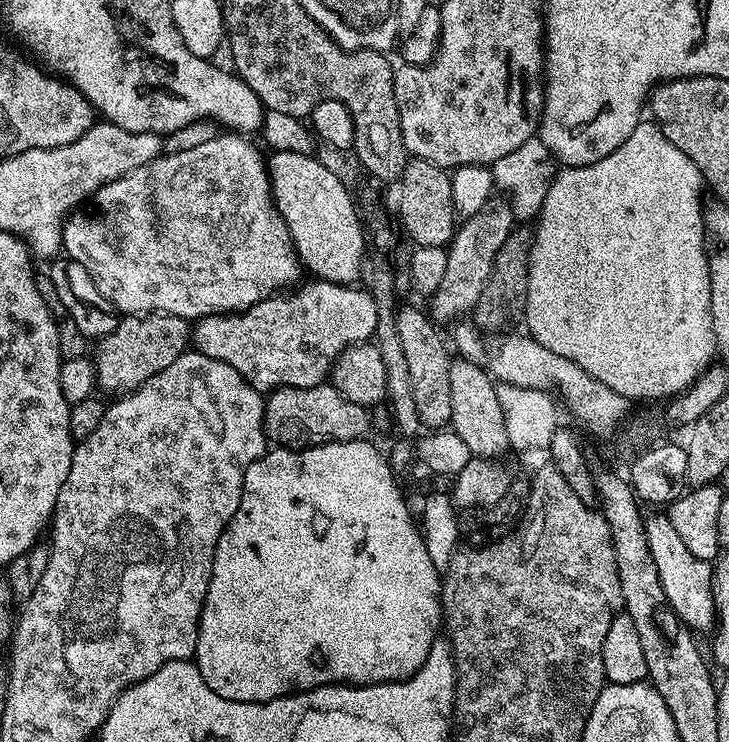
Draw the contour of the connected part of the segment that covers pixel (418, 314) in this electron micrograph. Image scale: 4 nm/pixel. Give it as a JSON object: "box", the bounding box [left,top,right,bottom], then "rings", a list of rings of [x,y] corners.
{"box":[396,306,453,430],"rings":[[[404,306],[397,307],[396,309],[396,322],[397,322],[397,332],[398,332],[398,339],[400,342],[402,342],[402,351],[404,354],[406,354],[406,361],[407,361],[407,369],[410,370],[410,381],[411,385],[413,387],[414,392],[414,403],[417,406],[417,414],[418,418],[421,419],[421,422],[423,424],[423,427],[428,430],[444,430],[449,427],[452,423],[452,411],[450,410],[450,366],[453,362],[453,357],[451,355],[448,356],[448,348],[449,345],[446,343],[444,345],[444,340],[442,337],[440,337],[440,332],[437,327],[437,325],[434,323],[431,315],[427,311],[424,312],[420,308],[404,308]]]}

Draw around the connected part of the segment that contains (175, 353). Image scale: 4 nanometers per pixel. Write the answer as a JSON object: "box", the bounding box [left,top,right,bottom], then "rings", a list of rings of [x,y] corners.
{"box":[94,314,190,398],"rings":[[[128,314],[117,323],[113,332],[106,334],[95,345],[96,356],[94,363],[96,365],[96,383],[99,391],[113,392],[113,397],[119,398],[126,396],[135,388],[142,387],[147,380],[154,378],[170,362],[178,359],[190,344],[190,324],[189,321],[183,320],[181,316],[165,316],[163,314]]]}

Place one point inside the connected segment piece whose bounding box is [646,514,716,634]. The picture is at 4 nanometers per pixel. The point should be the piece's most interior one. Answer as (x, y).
(687, 580)

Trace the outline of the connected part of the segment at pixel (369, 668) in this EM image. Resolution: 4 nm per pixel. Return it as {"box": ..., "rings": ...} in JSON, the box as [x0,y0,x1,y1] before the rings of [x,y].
{"box":[194,439,442,704],"rings":[[[367,439],[351,440],[350,442],[316,442],[311,446],[304,446],[297,450],[292,446],[276,446],[265,451],[246,470],[246,478],[242,486],[242,498],[238,502],[238,510],[234,518],[224,527],[222,538],[218,538],[218,546],[214,550],[214,562],[212,563],[212,573],[210,574],[210,586],[206,590],[206,598],[202,606],[200,615],[200,625],[198,626],[198,638],[196,639],[196,655],[194,662],[210,690],[222,698],[230,698],[234,702],[254,702],[261,704],[267,700],[277,700],[280,696],[290,696],[294,692],[308,692],[312,688],[321,688],[323,684],[385,684],[391,680],[408,680],[426,662],[430,650],[436,645],[438,633],[442,628],[442,605],[440,602],[440,589],[442,587],[442,574],[430,562],[430,550],[426,550],[423,531],[412,521],[412,512],[408,509],[408,504],[404,501],[404,492],[400,489],[401,482],[396,473],[392,471],[389,464],[389,457],[384,452],[380,453],[374,445],[368,444]]]}

